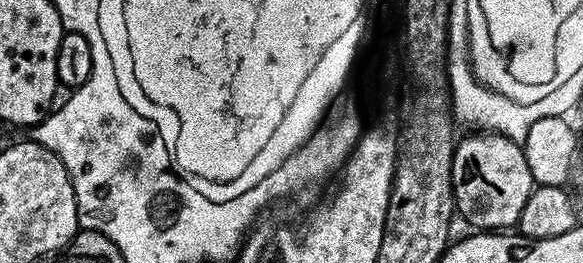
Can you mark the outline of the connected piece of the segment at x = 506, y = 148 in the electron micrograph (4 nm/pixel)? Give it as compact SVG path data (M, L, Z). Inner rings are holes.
M468 133L464 140L461 138L456 144L452 158L452 188L459 218L464 218L472 226L469 228L483 229L488 233L515 228L522 217L522 208L526 206L526 201L530 201L530 193L534 189L523 146L500 134Z

